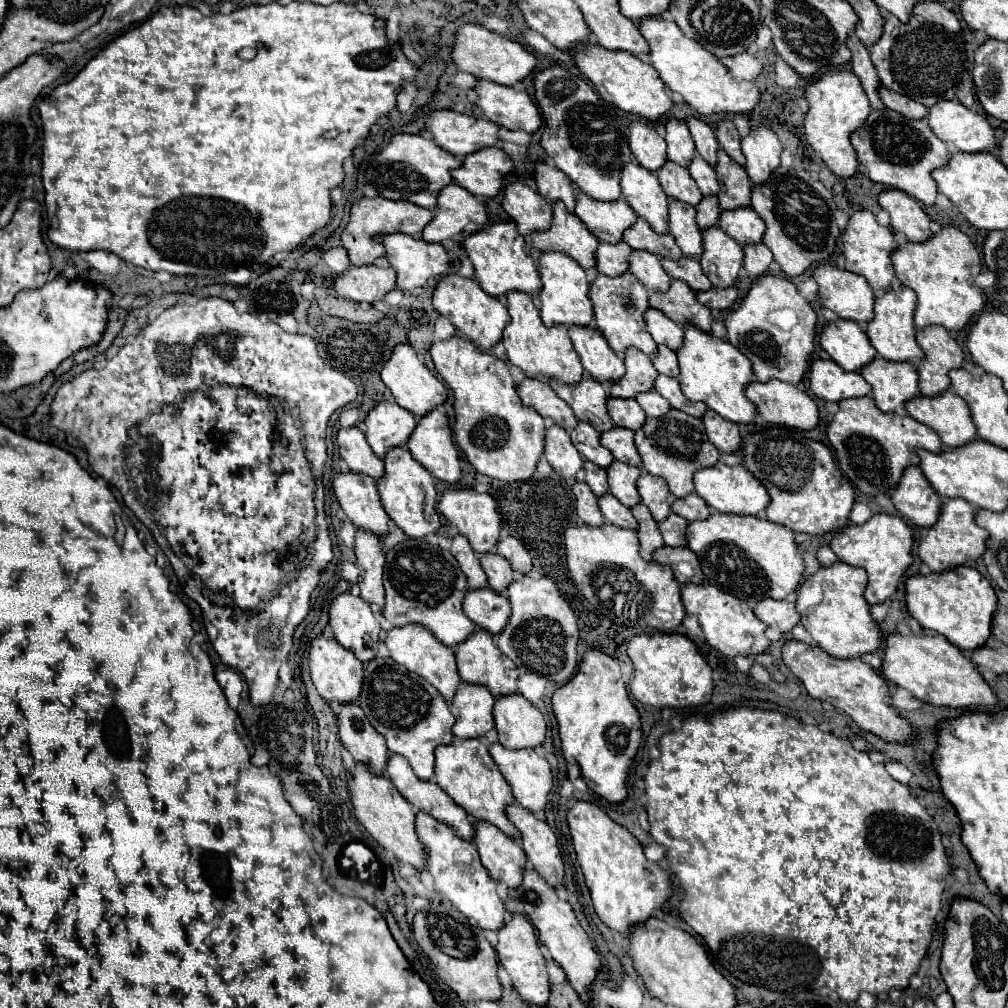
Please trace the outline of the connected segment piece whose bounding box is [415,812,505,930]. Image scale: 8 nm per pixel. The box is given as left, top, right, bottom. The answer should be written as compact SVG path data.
M417 812L415 830L419 840L423 842L427 854L425 866L435 880L437 892L443 898L447 898L467 918L475 920L481 928L499 930L505 922L505 904L497 896L497 882L489 876L487 868L481 864L475 846L469 844L469 840L461 840L453 832L453 828L445 828L445 824L437 824L437 820L425 816L425 812Z

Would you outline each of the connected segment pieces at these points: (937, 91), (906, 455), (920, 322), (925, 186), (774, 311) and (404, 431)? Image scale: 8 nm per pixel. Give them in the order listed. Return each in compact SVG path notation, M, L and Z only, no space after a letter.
M885 14L881 40L877 40L877 44L873 44L869 52L885 88L901 92L927 108L939 100L953 100L955 88L967 72L963 36L923 22L915 16L911 16L909 22L901 22L893 14Z
M871 396L841 400L833 422L827 426L827 438L837 454L841 472L865 494L887 494L895 488L903 470L909 464L919 464L915 454L917 448L931 452L939 452L943 448L939 436L931 428L911 416L881 412Z
M941 226L939 232L933 232L929 240L925 242L905 242L897 246L897 250L891 252L891 262L895 268L895 274L901 284L909 286L917 294L917 308L915 308L915 326L921 330L929 324L941 324L947 330L961 330L967 322L971 322L973 316L981 312L985 306L985 294L975 286L975 278L981 272L981 258L973 242L967 234L963 234L957 226Z
M873 110L867 122L851 134L857 160L873 182L891 186L895 190L907 192L911 198L923 202L925 206L935 204L937 184L931 178L935 168L941 168L949 160L949 150L941 142L925 120L909 120L893 110Z
M773 274L753 280L745 298L725 318L729 342L751 360L757 380L767 382L775 378L787 384L799 384L807 370L809 354L815 348L815 322L817 316L811 304L797 292L795 284Z
M383 400L371 408L365 418L365 424L369 446L379 458L383 458L389 448L407 444L407 438L411 436L417 420L397 402Z

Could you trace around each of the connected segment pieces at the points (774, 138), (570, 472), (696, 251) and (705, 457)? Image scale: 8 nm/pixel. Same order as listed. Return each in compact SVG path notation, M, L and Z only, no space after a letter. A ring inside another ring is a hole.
M763 122L741 140L741 148L747 158L745 170L751 182L763 184L779 166L779 154L783 150L779 136L771 130L767 122Z
M551 424L545 432L545 458L563 478L575 478L575 474L583 468L583 458L577 448L571 444L567 430L559 424Z
M681 200L669 202L669 232L685 256L701 256L701 230L691 204L681 204Z
M671 408L665 416L647 418L645 424L639 430L635 430L635 446L641 456L641 468L653 476L661 476L667 482L673 496L677 498L683 498L695 490L695 470L713 466L719 460L717 448L713 448L713 444L709 444L709 438L705 436L703 422L675 408Z

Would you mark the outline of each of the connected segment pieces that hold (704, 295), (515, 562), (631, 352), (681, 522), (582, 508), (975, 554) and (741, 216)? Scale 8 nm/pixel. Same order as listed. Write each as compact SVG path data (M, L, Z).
M711 288L709 292L697 292L697 300L711 310L727 310L737 300L737 288Z
M507 536L507 538L499 540L497 552L511 562L513 570L517 570L521 574L527 574L527 570L531 570L531 556L529 556L525 546L517 538Z
M637 348L625 350L625 366L627 372L617 380L617 384L611 384L609 392L615 398L635 398L639 392L647 392L653 388L653 380L657 376L657 370L651 364L651 358L643 352L637 352Z
M669 514L663 522L657 524L667 546L685 546L685 526L687 520L677 514Z
M575 482L573 484L573 494L577 498L577 514L585 524L603 524L603 514L597 506L597 496L591 492L591 488L585 482Z
M947 498L941 504L941 514L937 524L933 524L927 534L923 536L919 544L919 558L933 570L933 572L943 572L951 570L959 564L965 564L969 558L981 558L985 552L985 540L987 532L975 524L975 508L973 504L961 500L961 498Z
M745 206L745 208L721 212L719 228L725 230L733 240L741 244L761 242L765 232L765 222L759 218L759 214L751 206Z

